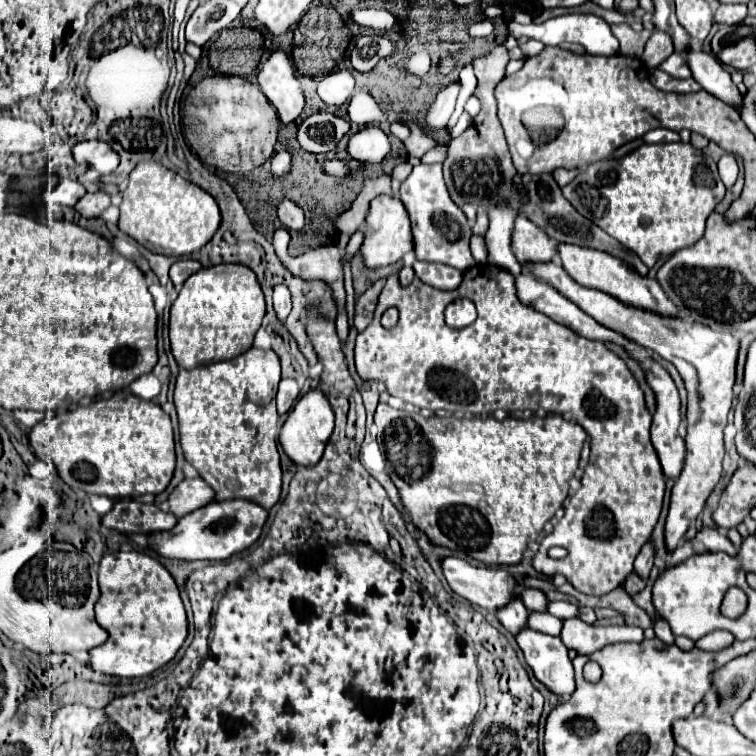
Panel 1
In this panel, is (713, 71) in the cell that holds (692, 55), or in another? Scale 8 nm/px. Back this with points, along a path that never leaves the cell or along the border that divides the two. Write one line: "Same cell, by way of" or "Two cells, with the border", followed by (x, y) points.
Same cell, by way of (710, 68)

